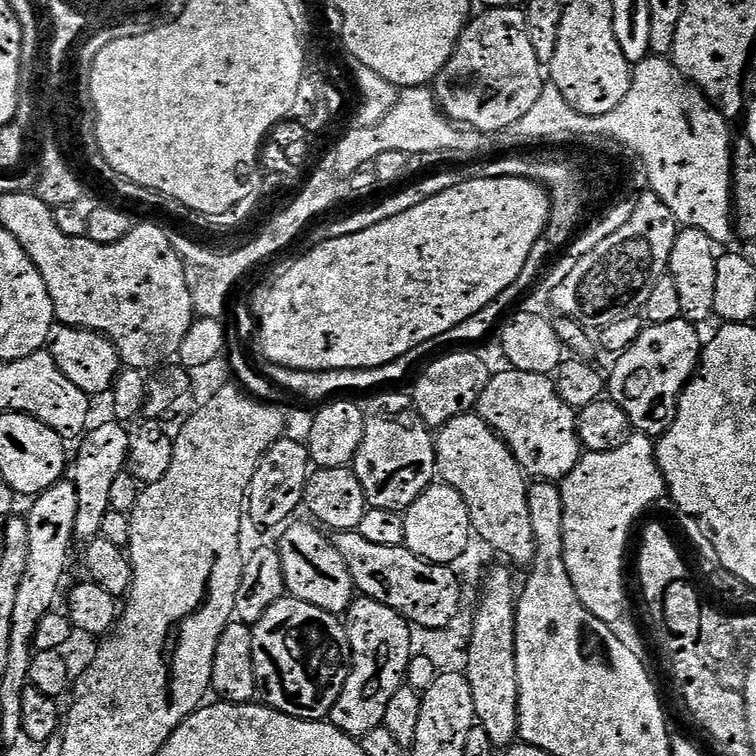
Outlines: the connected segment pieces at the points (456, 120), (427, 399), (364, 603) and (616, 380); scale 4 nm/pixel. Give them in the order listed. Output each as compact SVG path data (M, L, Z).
M490 8L481 11L481 16L469 19L467 28L460 35L452 57L436 75L434 93L441 112L457 126L476 128L480 132L501 132L506 126L514 126L518 118L524 117L534 106L538 94L542 94L546 76L534 54L534 42L530 42L530 30L524 17L524 8Z
M452 350L448 355L431 361L415 384L411 385L412 404L429 429L439 430L454 418L469 415L479 405L480 395L482 390L486 390L489 379L489 372L479 351Z
M367 598L353 599L346 613L348 645L352 651L346 686L332 708L330 722L348 736L362 737L381 727L386 706L405 683L404 671L413 663L410 625L390 606Z
M681 318L674 322L648 324L624 352L615 357L616 365L606 376L607 395L630 418L637 433L659 438L676 417L676 402L688 381L696 375L702 351L697 325Z

